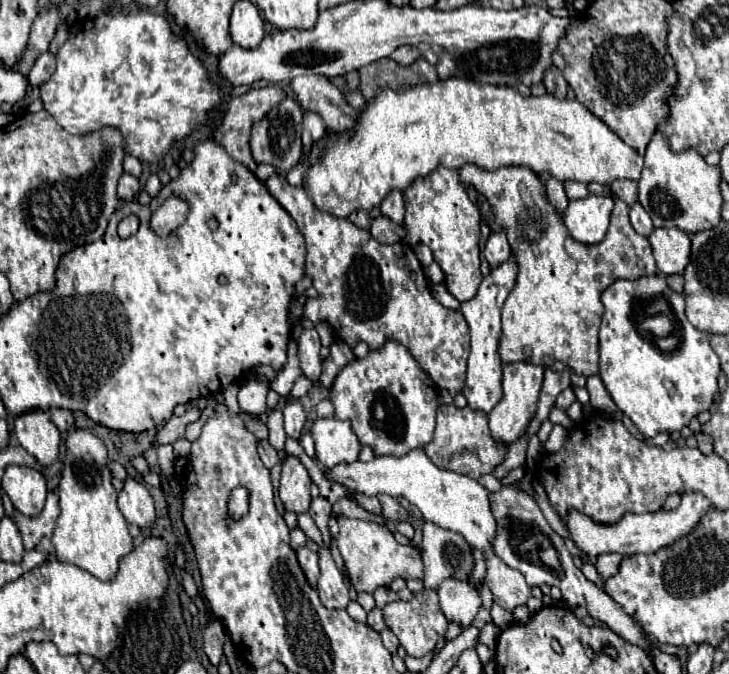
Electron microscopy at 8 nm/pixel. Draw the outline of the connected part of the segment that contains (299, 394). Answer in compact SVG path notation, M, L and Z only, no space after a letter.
M300 376L296 380L296 383L294 384L292 391L290 392L289 397L291 397L292 399L301 399L302 397L307 395L312 386L313 383L310 380L308 380L304 376Z

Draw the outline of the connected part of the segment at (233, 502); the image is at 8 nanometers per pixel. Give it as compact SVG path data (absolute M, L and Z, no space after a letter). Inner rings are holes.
M236 487L232 491L232 497L230 497L230 515L234 519L240 519L246 511L248 511L248 491L244 487Z

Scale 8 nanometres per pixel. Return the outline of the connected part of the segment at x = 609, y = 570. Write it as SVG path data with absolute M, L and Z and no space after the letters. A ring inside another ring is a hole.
M604 553L604 555L598 555L598 563L596 563L596 569L600 573L602 579L608 579L612 575L616 575L620 563L626 559L628 555L616 555L616 553Z

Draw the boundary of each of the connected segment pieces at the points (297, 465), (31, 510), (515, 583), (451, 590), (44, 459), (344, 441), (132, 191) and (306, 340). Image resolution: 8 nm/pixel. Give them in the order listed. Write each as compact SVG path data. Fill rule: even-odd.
M288 457L282 465L282 479L278 495L284 507L294 513L304 513L310 509L310 485L312 479L298 457Z
M8 465L2 477L2 489L14 503L16 511L28 517L40 515L48 495L42 473L24 465Z
M492 557L486 561L484 583L494 593L494 603L512 611L518 605L526 605L530 597L530 585L526 583L520 571L510 569L500 557Z
M446 579L438 589L438 597L444 617L460 627L468 627L482 605L478 593L470 585L456 579Z
M30 411L14 419L14 435L18 443L44 467L58 461L60 433L46 411Z
M316 419L310 429L316 443L316 457L326 467L340 463L354 463L362 451L362 445L352 431L352 423L340 419Z
M124 173L120 177L120 183L118 183L118 197L122 201L134 201L138 197L138 191L140 191L140 183L136 177Z
M314 327L304 329L298 339L298 355L300 355L300 367L306 377L312 381L318 381L320 377L320 337Z

